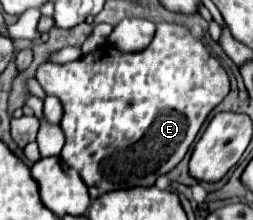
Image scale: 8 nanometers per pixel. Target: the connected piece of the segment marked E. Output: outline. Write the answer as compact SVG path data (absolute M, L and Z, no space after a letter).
M159 23L153 41L143 51L125 53L105 43L65 65L47 61L39 65L35 77L43 91L59 97L63 105L61 129L65 133L65 147L59 157L65 165L79 171L85 185L97 187L101 193L127 187L149 187L159 175L169 173L185 157L211 109L229 93L229 77L221 63L187 27L173 23Z

